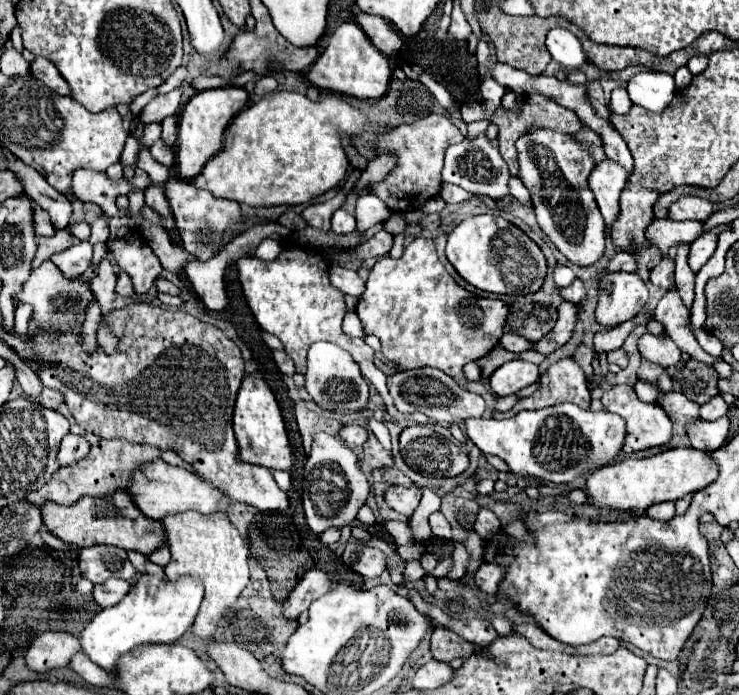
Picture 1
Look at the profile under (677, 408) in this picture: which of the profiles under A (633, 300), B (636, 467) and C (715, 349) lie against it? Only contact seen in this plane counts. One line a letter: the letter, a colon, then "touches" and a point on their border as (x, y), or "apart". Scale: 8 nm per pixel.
A: apart
B: apart
C: apart

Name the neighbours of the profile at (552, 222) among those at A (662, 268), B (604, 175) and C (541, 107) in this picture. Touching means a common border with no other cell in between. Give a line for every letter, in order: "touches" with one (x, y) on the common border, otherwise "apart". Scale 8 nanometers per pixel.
A: apart
B: touches (594, 197)
C: touches (517, 153)

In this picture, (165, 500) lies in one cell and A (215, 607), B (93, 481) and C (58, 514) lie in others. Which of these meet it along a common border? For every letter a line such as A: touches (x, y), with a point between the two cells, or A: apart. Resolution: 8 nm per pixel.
A: touches (193, 509)
B: touches (137, 468)
C: touches (138, 508)

